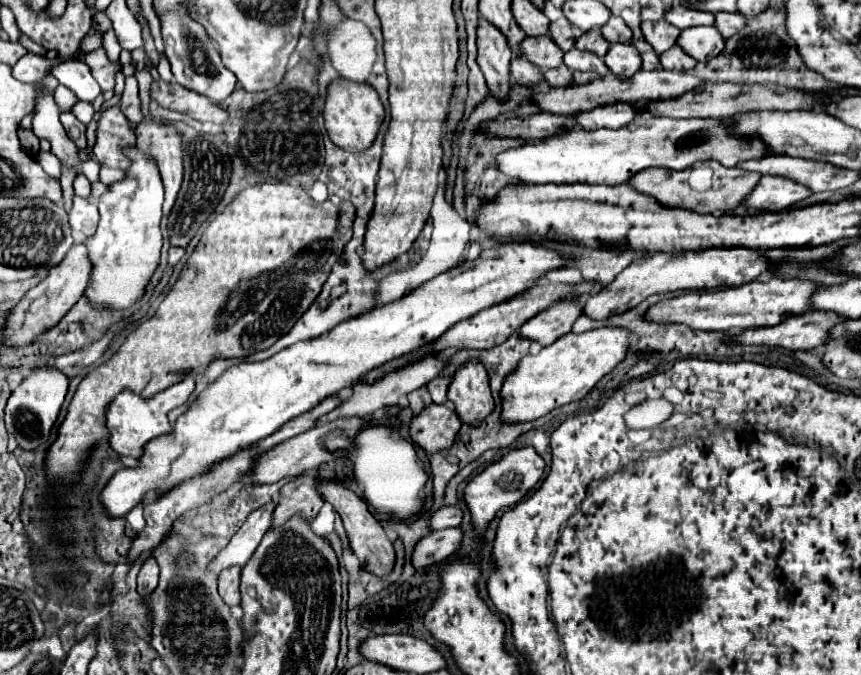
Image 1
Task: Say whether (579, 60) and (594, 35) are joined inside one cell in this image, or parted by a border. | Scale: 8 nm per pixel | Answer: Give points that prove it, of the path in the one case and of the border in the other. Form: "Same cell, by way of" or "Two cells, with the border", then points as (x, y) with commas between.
Two cells, with the border (575, 46), (578, 49), (584, 51), (591, 51), (592, 53), (595, 53), (596, 55), (599, 55), (601, 58), (603, 58)

